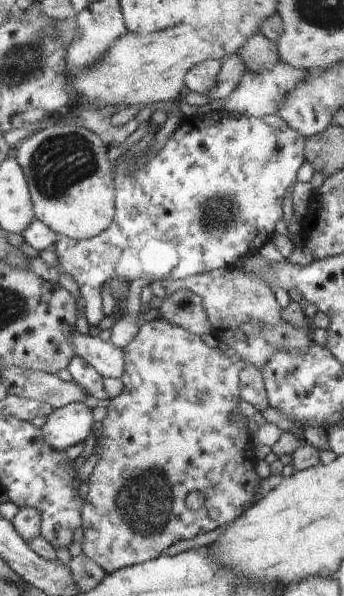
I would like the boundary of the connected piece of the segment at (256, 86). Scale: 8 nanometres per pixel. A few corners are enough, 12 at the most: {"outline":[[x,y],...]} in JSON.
{"outline":[[275,63],[245,70],[223,103],[232,115],[268,116],[309,75]]}

